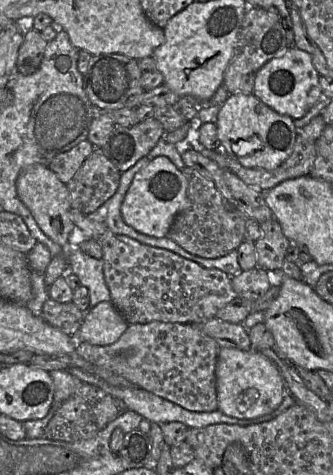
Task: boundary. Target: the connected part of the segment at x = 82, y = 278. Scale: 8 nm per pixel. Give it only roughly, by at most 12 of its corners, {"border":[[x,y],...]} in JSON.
{"border":[[79,247],[68,256],[67,272],[88,288],[90,308],[111,301],[102,259]]}

